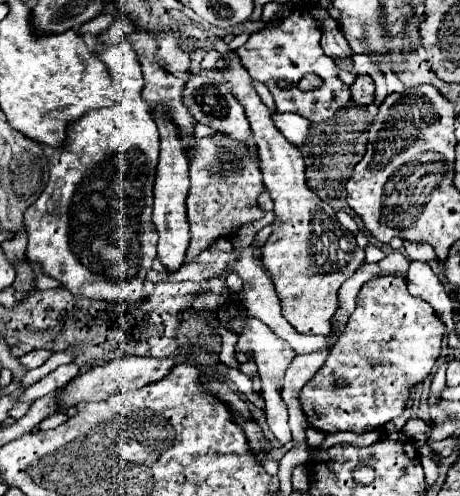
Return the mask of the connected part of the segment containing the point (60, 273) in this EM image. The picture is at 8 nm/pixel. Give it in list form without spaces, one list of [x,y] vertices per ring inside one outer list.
[[[98,40],[94,48],[100,50],[98,58],[106,64],[110,74],[124,80],[124,94],[110,108],[92,110],[80,120],[68,124],[68,142],[64,148],[42,146],[50,164],[50,180],[38,202],[34,202],[34,208],[26,212],[26,256],[28,260],[38,262],[44,274],[58,280],[76,296],[132,304],[146,300],[144,280],[148,270],[152,270],[152,260],[156,258],[158,232],[152,224],[152,188],[160,138],[154,118],[142,104],[140,92],[144,80],[132,44],[122,40],[122,44],[106,46]]]

